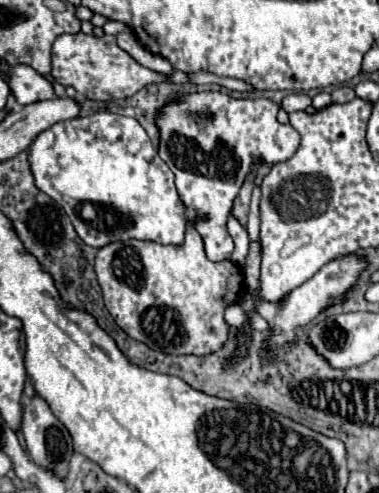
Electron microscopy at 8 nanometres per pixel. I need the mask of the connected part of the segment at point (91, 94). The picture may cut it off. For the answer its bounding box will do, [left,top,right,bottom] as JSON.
[51,32,187,102]

